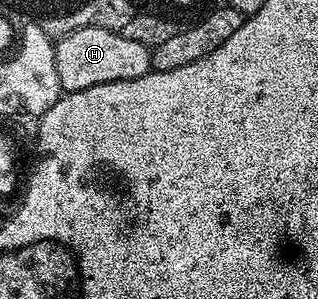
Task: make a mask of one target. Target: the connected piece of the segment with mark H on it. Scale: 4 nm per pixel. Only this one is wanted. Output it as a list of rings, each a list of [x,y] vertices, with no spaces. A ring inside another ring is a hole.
[[[85,29],[64,36],[53,48],[55,72],[59,72],[59,84],[65,94],[74,94],[87,88],[95,88],[108,82],[135,80],[150,73],[153,55],[150,47],[126,36],[114,37],[111,32]]]

